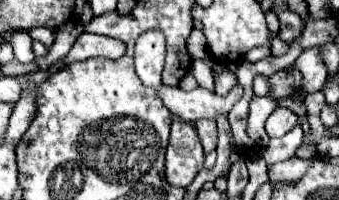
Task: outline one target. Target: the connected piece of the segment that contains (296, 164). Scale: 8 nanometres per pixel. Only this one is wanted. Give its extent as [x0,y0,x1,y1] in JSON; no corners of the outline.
[267,157,311,184]

